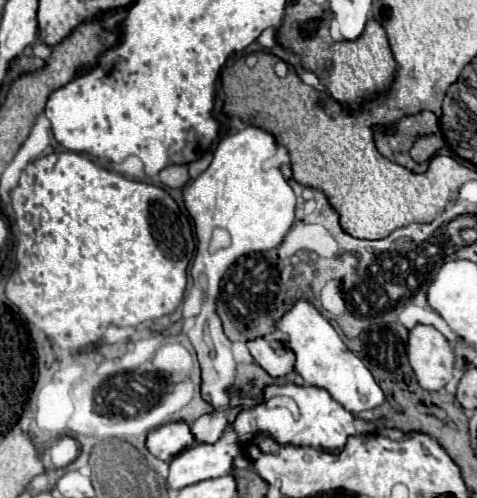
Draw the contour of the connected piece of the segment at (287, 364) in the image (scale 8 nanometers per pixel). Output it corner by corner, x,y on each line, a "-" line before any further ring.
260,337
248,341
246,345
254,361
262,365
262,369
266,369
272,377
286,377
294,371
294,355
284,347
282,341
266,341

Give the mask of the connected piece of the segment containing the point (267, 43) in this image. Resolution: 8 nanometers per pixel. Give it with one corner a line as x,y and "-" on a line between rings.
266,29
260,37
258,37
258,43
266,49
270,47
276,47
278,45
278,29

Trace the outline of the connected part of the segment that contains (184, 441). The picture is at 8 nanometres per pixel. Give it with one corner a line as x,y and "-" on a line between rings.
176,421
176,423
168,423
168,425
162,425
154,431
150,431
148,439
146,439
146,449
154,457
158,457
162,461
170,461
172,457
176,457
178,453
188,449
192,443
194,443
194,437
192,437
188,425
182,421

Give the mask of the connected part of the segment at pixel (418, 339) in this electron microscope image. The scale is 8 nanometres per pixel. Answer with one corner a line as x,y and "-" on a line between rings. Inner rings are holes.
416,325
408,333
408,359
424,389
438,391
454,371
454,353
448,339
432,325

